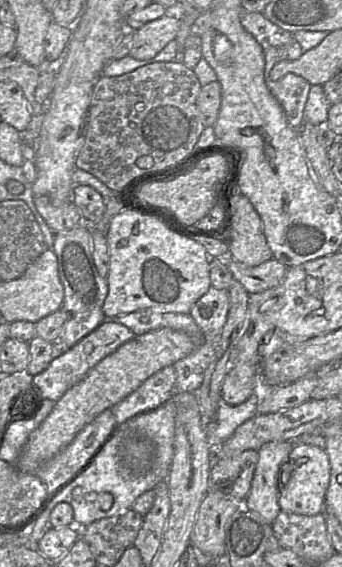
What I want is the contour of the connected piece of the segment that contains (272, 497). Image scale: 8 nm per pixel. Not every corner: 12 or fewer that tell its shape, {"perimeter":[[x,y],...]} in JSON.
{"perimeter":[[271,442],[258,461],[243,507],[270,525],[281,511],[278,471],[295,443]]}

